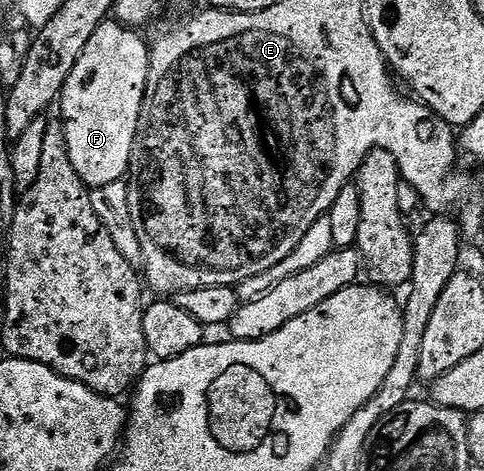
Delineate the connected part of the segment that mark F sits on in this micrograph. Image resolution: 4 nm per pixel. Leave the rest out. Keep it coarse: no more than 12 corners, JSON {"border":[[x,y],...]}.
{"border":[[118,21],[89,37],[61,122],[88,188],[123,179],[151,68]]}

